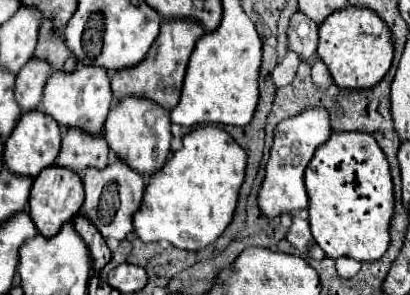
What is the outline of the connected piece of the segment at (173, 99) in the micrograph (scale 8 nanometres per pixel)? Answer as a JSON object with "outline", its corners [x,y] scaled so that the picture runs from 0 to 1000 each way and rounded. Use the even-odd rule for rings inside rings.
{"outline":[[[398,68],[388,122],[368,149],[359,190],[339,217],[329,217],[320,231],[285,237],[271,258],[271,298],[276,298],[280,339],[315,325],[315,319],[344,319],[354,332],[378,339],[398,366],[417,373],[437,339],[461,190],[476,163],[480,129],[495,108],[500,108],[500,95],[490,95],[490,81],[480,81],[480,68]]]}

